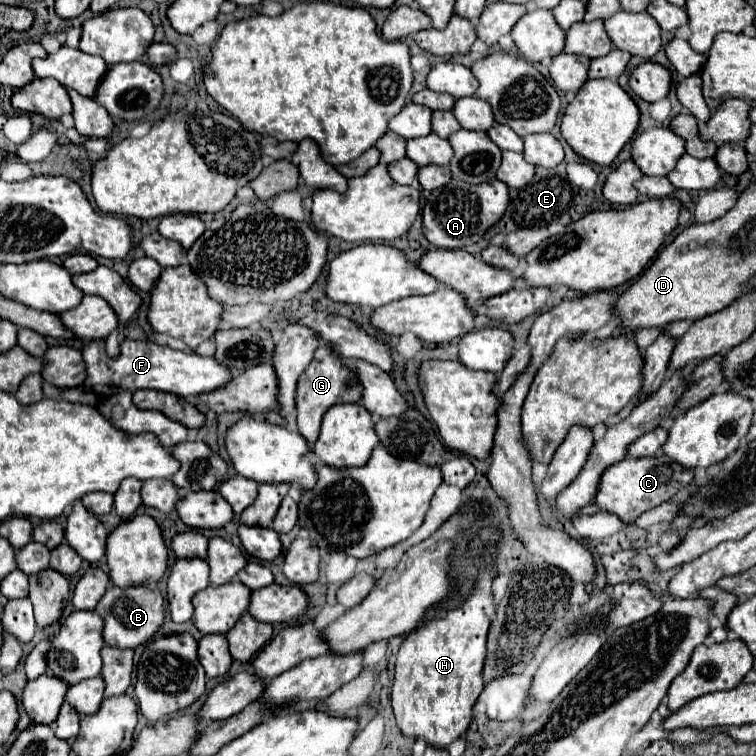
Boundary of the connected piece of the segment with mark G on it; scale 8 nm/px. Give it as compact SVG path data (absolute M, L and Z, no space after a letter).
M320 343L318 349L314 351L314 359L312 359L310 367L298 379L298 387L296 387L298 433L308 441L310 447L318 439L320 421L322 421L322 415L326 413L328 407L332 407L336 403L356 403L356 401L360 401L360 383L356 381L356 377L352 377L352 373L348 373L348 369L344 369L342 363L344 363L344 359L336 357L332 353L332 349L328 349L328 345Z

